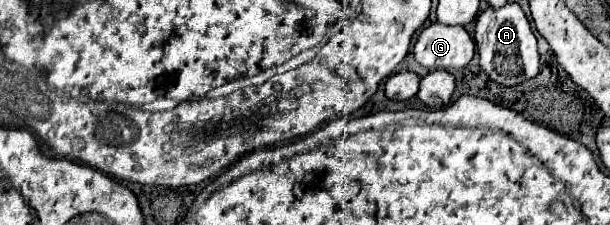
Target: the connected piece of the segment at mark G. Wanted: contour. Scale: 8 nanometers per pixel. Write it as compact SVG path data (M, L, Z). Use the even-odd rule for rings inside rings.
M432 23L414 45L414 59L430 69L462 69L474 57L474 41L464 27Z

